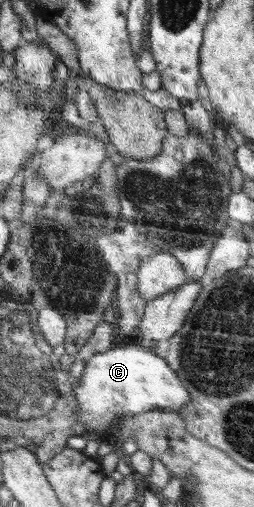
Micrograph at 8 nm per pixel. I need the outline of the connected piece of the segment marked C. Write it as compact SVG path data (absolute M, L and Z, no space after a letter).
M152 345L114 346L109 351L97 353L85 361L83 376L74 382L73 388L84 435L100 440L99 433L103 433L117 415L142 414L154 408L177 412L192 401L187 387L175 375L167 360L157 356L153 348Z

